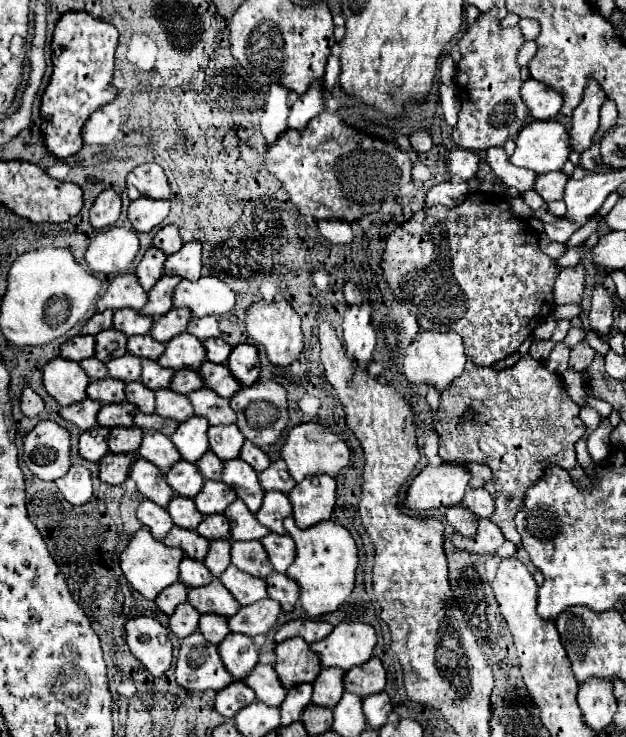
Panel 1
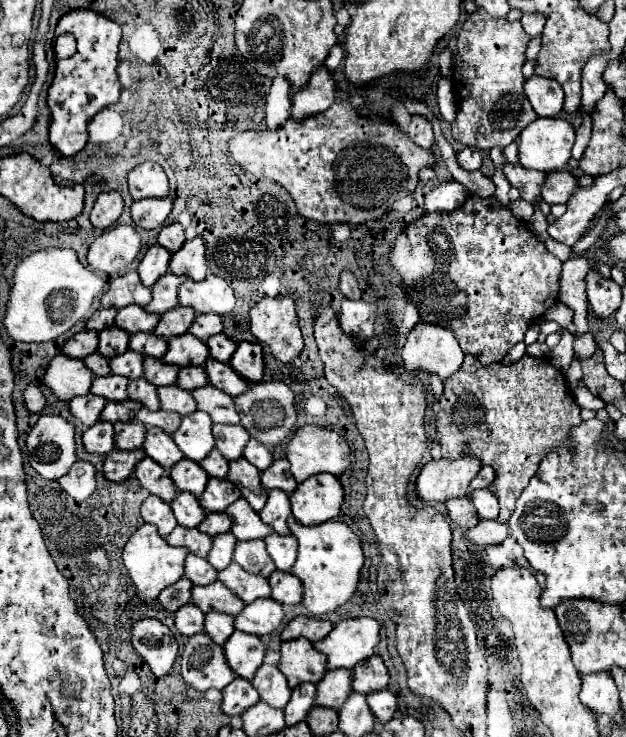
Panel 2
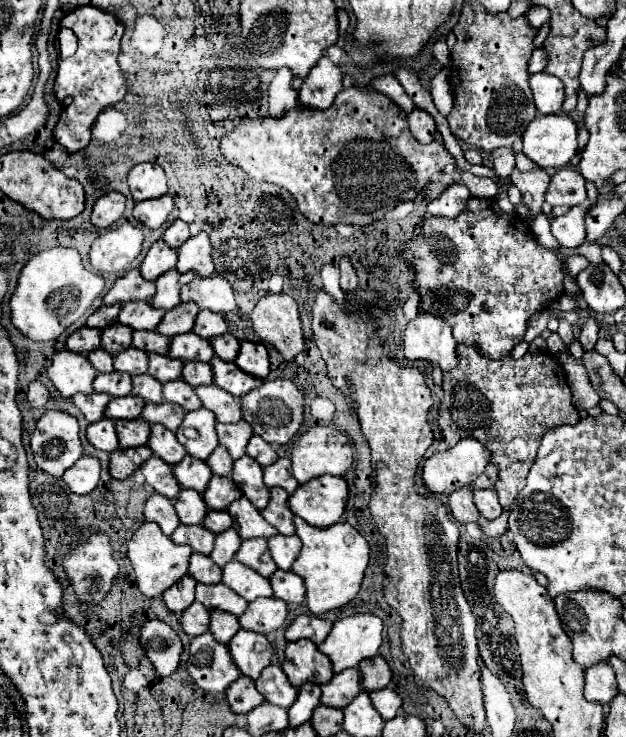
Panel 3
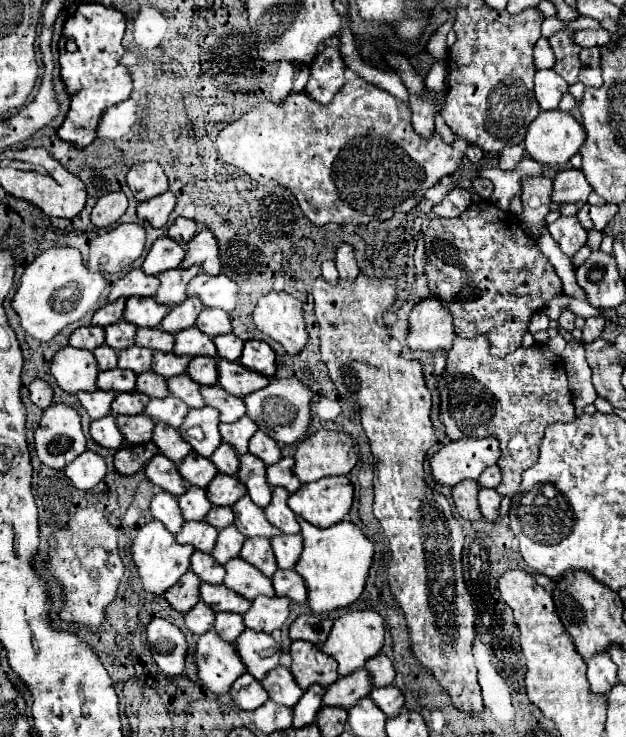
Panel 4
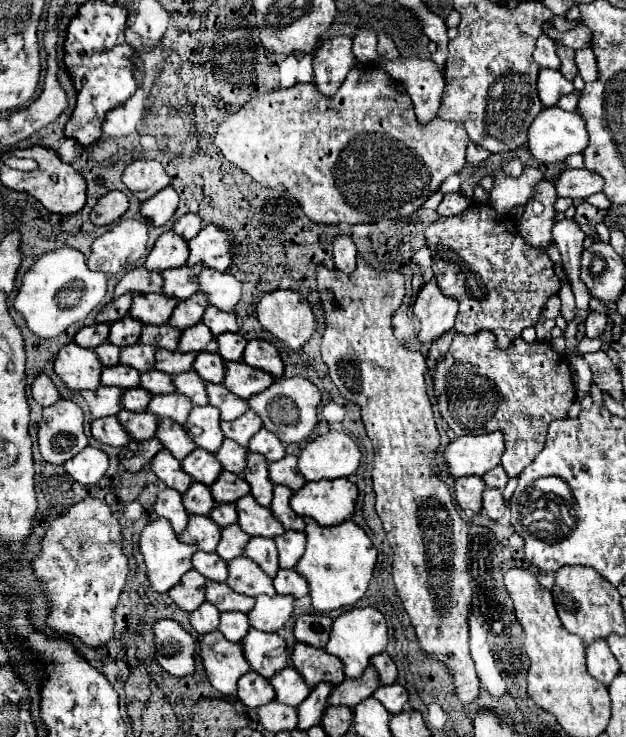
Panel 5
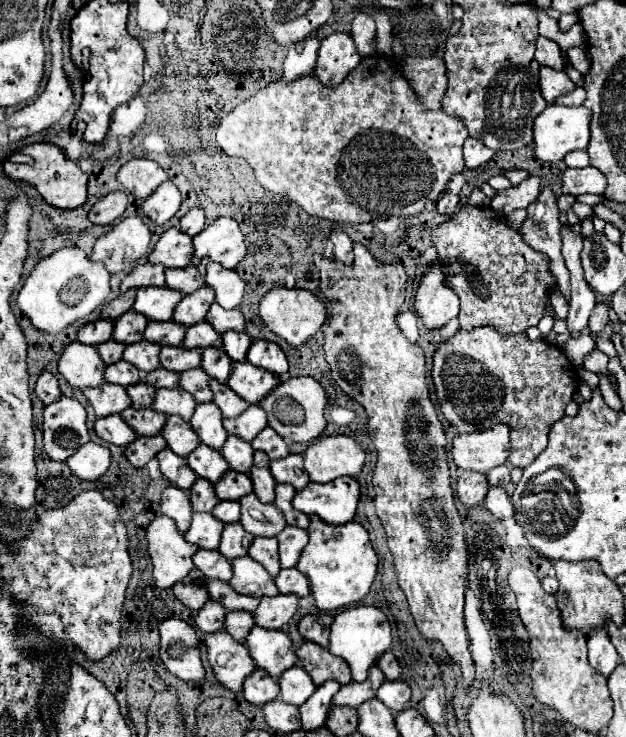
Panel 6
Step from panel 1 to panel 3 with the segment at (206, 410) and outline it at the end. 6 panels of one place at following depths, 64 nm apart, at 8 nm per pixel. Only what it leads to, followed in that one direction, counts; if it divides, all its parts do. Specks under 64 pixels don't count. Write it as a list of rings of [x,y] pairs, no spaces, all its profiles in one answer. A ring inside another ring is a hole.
[[[214,384],[210,386],[198,386],[196,394],[200,396],[204,408],[212,410],[216,414],[218,422],[238,422],[242,420],[242,410],[240,410],[240,398],[224,392],[222,388],[216,388]]]

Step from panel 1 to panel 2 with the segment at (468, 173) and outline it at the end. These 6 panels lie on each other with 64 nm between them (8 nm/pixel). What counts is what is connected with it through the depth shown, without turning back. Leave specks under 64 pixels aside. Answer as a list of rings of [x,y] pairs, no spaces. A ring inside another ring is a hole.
[[[462,148],[458,152],[458,164],[466,170],[478,170],[482,166],[482,156],[476,148]]]

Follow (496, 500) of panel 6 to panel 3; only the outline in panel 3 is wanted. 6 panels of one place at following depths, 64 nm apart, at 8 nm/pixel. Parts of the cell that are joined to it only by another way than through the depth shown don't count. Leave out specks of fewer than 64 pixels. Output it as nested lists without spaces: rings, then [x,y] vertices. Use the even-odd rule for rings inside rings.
[[[474,490],[474,502],[486,520],[494,520],[502,512],[500,502],[496,500],[496,490]]]

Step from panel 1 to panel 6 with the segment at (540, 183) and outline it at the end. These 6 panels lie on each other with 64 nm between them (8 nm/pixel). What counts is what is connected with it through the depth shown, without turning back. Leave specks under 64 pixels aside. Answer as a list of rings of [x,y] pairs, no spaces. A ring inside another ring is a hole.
[[[568,168],[562,176],[564,194],[604,194],[606,176],[598,168]]]

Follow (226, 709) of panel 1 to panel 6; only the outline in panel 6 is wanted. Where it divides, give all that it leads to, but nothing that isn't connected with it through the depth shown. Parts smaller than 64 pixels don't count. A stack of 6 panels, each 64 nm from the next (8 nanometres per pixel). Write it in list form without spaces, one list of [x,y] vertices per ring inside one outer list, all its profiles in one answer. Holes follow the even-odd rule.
[[[254,670],[254,674],[244,682],[244,698],[256,706],[264,706],[266,702],[272,702],[280,694],[280,684],[276,684],[276,678],[268,676],[266,672]]]

